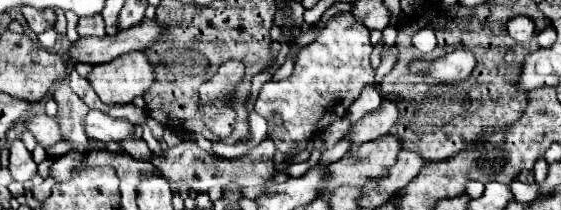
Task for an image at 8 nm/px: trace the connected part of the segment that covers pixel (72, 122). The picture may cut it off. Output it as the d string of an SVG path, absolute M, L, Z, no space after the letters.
M66 82L58 84L58 88L54 90L54 100L58 104L58 124L62 138L72 142L72 150L90 150L86 132L82 132L82 118L86 118L86 112L90 112L90 108Z

